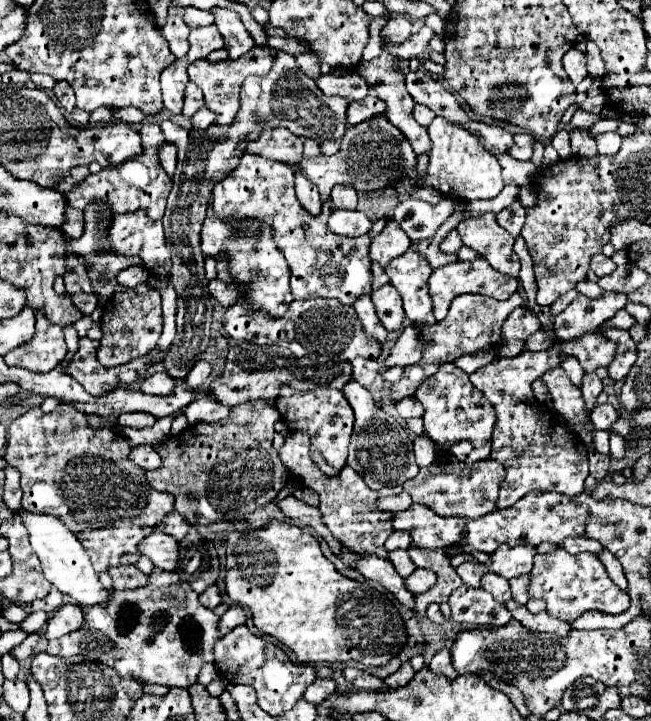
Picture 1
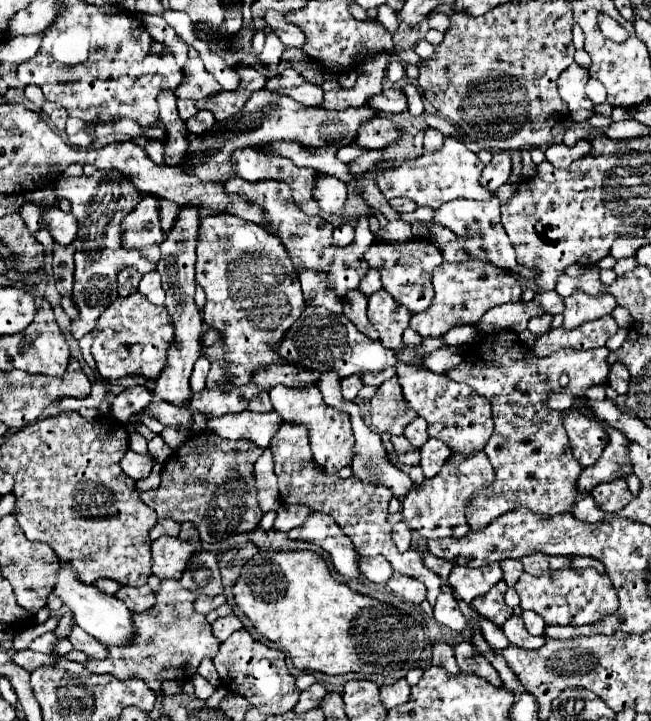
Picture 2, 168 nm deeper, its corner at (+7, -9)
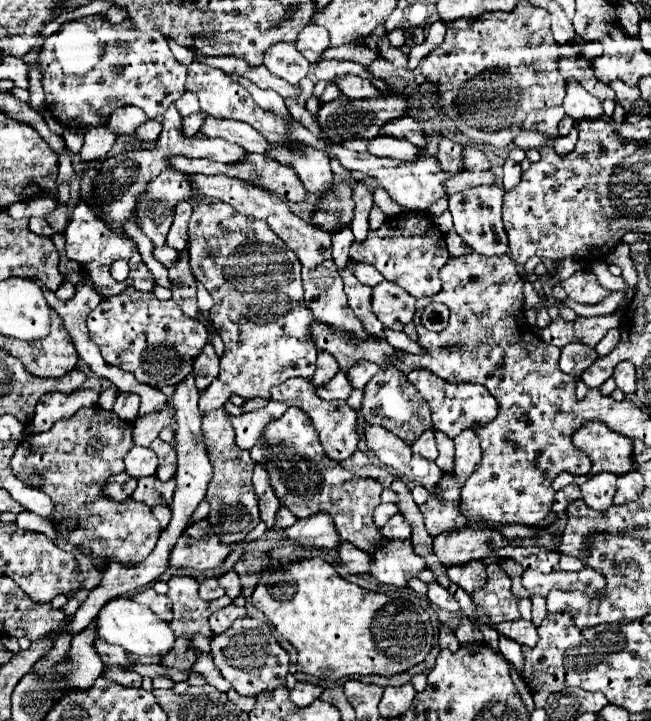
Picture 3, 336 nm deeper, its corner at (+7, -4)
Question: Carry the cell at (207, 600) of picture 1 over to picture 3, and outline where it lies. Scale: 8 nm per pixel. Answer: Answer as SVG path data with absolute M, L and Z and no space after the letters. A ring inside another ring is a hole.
M214 578L200 580L200 598L202 600L216 600L220 596L224 596L224 588L218 586L218 582Z

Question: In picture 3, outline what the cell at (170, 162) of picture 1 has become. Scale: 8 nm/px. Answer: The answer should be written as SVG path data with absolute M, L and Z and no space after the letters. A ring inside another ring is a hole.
M148 120L144 122L138 130L136 130L136 136L144 142L144 144L150 144L150 142L156 142L158 136L162 132L162 124L158 120Z

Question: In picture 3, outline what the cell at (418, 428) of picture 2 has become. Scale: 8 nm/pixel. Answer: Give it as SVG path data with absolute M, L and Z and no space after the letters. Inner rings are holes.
M424 430L414 442L412 442L412 452L420 454L422 458L436 460L436 442L434 442L434 430Z

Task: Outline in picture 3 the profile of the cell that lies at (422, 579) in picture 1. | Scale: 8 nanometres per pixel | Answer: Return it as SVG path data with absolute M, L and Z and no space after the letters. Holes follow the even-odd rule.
M390 540L388 544L380 546L374 554L374 566L370 574L388 586L404 588L412 576L418 576L426 566L422 558L414 554L410 540ZM378 554L386 554L378 560Z

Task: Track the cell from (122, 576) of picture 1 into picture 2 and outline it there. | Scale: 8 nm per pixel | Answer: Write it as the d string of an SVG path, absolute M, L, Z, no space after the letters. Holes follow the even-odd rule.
M126 585L116 593L116 597L122 599L128 605L128 609L134 613L148 611L156 603L156 597L148 585L144 585L144 587L128 587Z

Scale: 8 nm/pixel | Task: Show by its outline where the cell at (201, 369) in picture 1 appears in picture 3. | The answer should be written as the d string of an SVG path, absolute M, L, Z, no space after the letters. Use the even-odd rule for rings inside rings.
M206 344L204 350L194 358L194 378L196 378L196 388L204 390L208 384L218 376L218 356L212 348L212 344Z

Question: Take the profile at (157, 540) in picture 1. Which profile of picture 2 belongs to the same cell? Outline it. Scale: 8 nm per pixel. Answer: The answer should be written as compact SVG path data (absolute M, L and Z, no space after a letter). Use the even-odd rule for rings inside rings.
M160 537L152 543L152 573L160 579L180 579L188 557L196 549L194 543L178 537Z

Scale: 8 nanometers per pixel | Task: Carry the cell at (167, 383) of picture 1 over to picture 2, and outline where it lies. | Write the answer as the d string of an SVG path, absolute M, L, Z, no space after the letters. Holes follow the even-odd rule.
M138 385L132 389L124 389L120 395L116 395L112 399L112 415L120 421L120 423L128 423L128 419L136 413L140 413L144 409L144 405L148 405L152 399L152 393Z

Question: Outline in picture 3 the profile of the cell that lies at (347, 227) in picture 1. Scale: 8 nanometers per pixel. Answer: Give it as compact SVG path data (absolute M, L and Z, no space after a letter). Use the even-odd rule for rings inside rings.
M348 226L332 232L332 250L334 250L332 258L338 268L344 268L344 264L348 262L348 248L350 248L352 240L354 240L354 236Z

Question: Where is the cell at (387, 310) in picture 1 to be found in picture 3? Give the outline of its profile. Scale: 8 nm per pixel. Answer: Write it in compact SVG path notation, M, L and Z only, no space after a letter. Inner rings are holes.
M384 280L378 286L374 286L372 310L388 330L400 332L408 322L412 322L416 310L414 304L416 298L392 282Z

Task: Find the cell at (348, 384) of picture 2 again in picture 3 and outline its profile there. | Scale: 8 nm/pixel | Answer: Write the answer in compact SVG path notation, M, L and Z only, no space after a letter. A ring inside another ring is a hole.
M338 372L338 374L330 380L330 384L326 384L326 386L322 386L322 388L318 386L316 390L318 390L318 396L324 398L324 400L346 400L354 388L352 388L348 376L346 376L344 372Z

